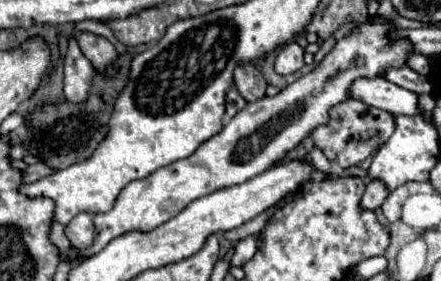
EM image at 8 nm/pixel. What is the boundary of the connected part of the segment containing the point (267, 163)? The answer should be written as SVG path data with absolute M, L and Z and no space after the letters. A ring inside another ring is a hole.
M370 16L364 24L356 26L348 36L338 40L334 48L318 62L314 70L300 76L294 84L280 90L272 98L262 98L248 104L240 110L220 134L206 140L192 156L184 160L176 160L168 166L158 168L146 178L130 182L122 196L118 196L118 204L110 212L94 214L96 236L94 244L86 250L70 250L70 258L74 256L92 256L100 252L112 238L122 236L132 230L148 232L172 216L176 216L182 208L186 208L192 200L212 194L220 188L242 184L260 172L268 170L276 162L280 162L290 150L294 150L304 138L308 138L318 126L330 120L330 110L344 100L350 98L350 86L358 78L380 78L390 68L406 66L408 56L414 52L414 46L408 38L392 38L390 32L394 24L388 18Z

